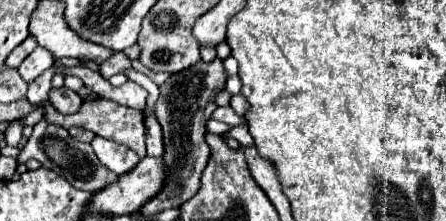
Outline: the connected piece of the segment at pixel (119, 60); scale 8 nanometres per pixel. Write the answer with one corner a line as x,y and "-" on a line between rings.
112,53
112,57
108,57
108,61
102,61
100,73
102,73
102,77
110,79
116,73
124,73
128,67
130,67
130,59
124,53

